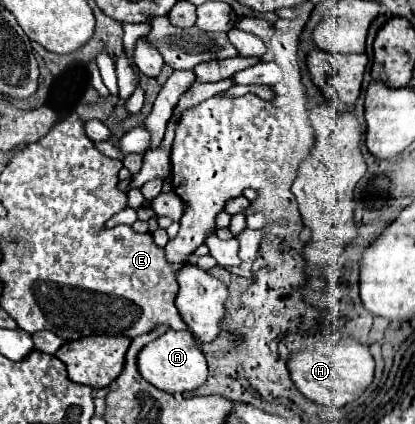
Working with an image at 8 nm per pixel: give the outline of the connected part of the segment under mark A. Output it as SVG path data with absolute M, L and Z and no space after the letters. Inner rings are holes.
M167 330L161 338L147 344L139 352L139 364L137 366L139 366L141 376L147 382L151 382L155 388L159 388L163 392L169 392L169 394L197 390L207 380L205 356L203 356L197 340L193 338L193 334L189 330L181 330L181 332Z

